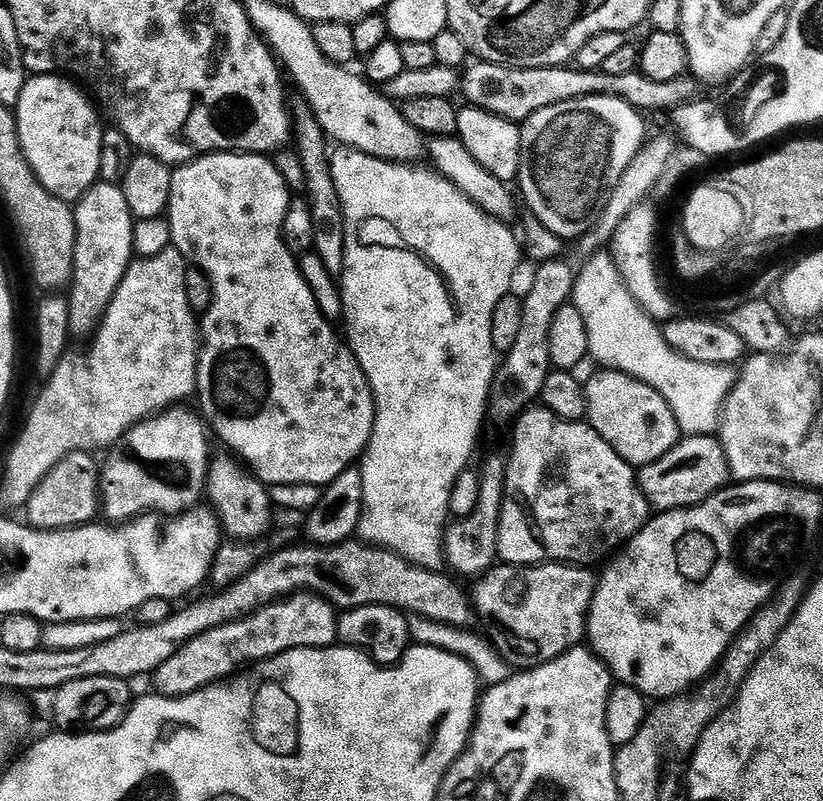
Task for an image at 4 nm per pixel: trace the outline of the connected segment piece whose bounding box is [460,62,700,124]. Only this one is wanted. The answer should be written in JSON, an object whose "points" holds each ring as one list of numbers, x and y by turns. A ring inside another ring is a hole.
{"points":[[476,62,463,75,460,90,471,107,498,115,514,123,523,123,534,114,550,107,562,106,572,100,586,96,616,96,630,102,641,112,665,110,671,112,699,97,699,81,692,76,683,76,669,83,656,82,647,78,641,71,622,75,607,75,602,70,563,68,511,68,503,64]]}

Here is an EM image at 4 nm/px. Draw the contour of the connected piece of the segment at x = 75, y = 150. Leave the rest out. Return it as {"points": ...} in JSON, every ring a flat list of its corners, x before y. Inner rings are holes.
{"points":[[36,74,25,79,20,101,14,106,20,148,29,166,48,193,69,202,79,201,101,179,100,163,104,160,101,113,79,90,63,75]]}

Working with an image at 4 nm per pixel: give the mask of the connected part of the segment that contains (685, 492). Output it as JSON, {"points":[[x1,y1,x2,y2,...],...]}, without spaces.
{"points":[[692,434,689,437,689,440,688,437,681,439,676,449,668,452,659,462,643,469,642,487,653,509,673,512,675,508,690,508,693,504,703,504,729,483,728,459,723,443,716,436]]}

